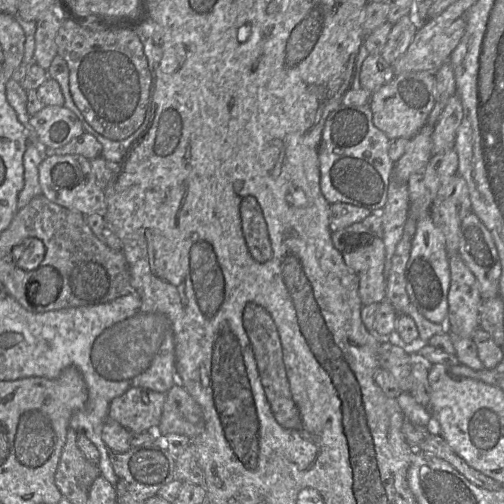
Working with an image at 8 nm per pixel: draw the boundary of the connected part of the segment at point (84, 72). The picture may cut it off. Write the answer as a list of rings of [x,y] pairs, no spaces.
[[[64,19],[61,23],[61,26],[56,34],[56,45],[57,45],[57,54],[60,55],[67,63],[69,68],[69,88],[72,99],[83,114],[85,120],[89,123],[89,125],[102,136],[113,140],[113,141],[120,141],[128,138],[132,134],[134,134],[143,124],[148,99],[149,99],[149,92],[151,86],[151,73],[148,68],[147,57],[144,54],[143,44],[139,39],[138,35],[135,31],[130,30],[119,30],[119,31],[106,31],[106,30],[94,30],[89,29],[83,26],[80,26],[69,19]]]

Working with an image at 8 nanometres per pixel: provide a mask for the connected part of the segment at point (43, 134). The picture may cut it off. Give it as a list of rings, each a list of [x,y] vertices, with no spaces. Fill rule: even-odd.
[[[46,105],[30,116],[29,123],[36,131],[38,142],[52,149],[63,147],[84,132],[82,122],[64,105]]]

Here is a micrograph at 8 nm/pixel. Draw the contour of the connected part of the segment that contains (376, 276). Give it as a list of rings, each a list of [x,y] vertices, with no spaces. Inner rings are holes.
[[[381,237],[355,251],[342,253],[345,264],[359,278],[358,292],[363,305],[385,300],[385,246]]]

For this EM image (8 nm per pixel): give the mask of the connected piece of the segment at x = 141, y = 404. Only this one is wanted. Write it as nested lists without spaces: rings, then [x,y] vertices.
[[[132,387],[114,398],[108,418],[131,433],[156,431],[160,422],[166,394],[140,387]]]

